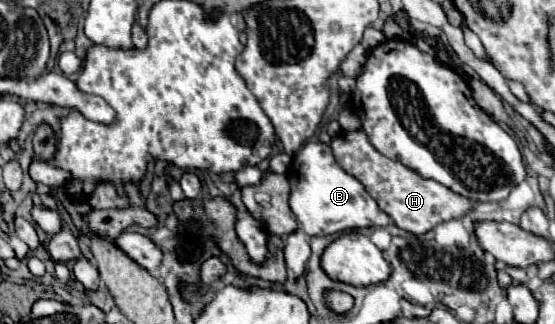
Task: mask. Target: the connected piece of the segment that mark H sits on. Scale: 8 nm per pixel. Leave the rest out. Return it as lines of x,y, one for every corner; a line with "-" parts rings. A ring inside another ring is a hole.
361,129
359,131
341,131
337,137
333,137
331,149
333,149
337,163
349,175
357,177
365,185
365,189
377,201
377,205
403,231
409,231
413,235
427,233
429,229
433,229
435,225
439,225
443,221
461,219
473,207
471,199
465,199
465,197
453,193
451,189
447,189
445,185
441,185
433,179
425,179
417,171
405,167
403,163
381,155
367,141
367,135

